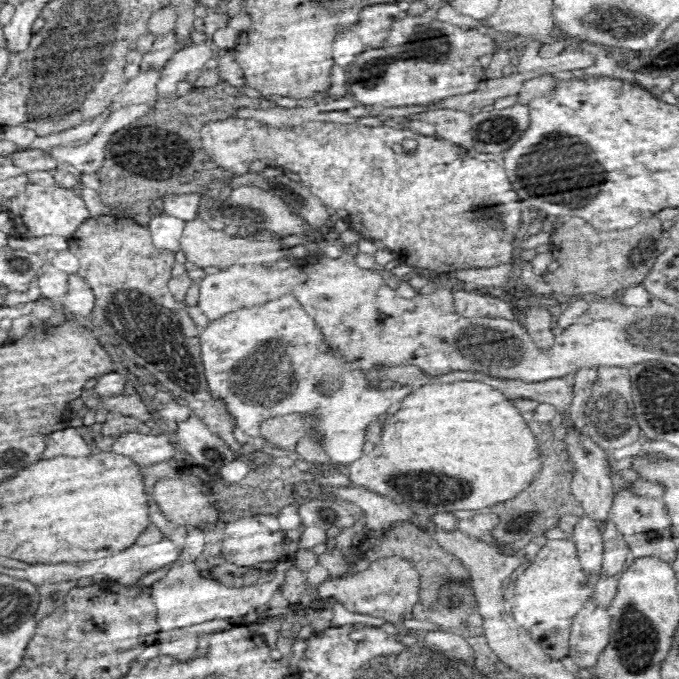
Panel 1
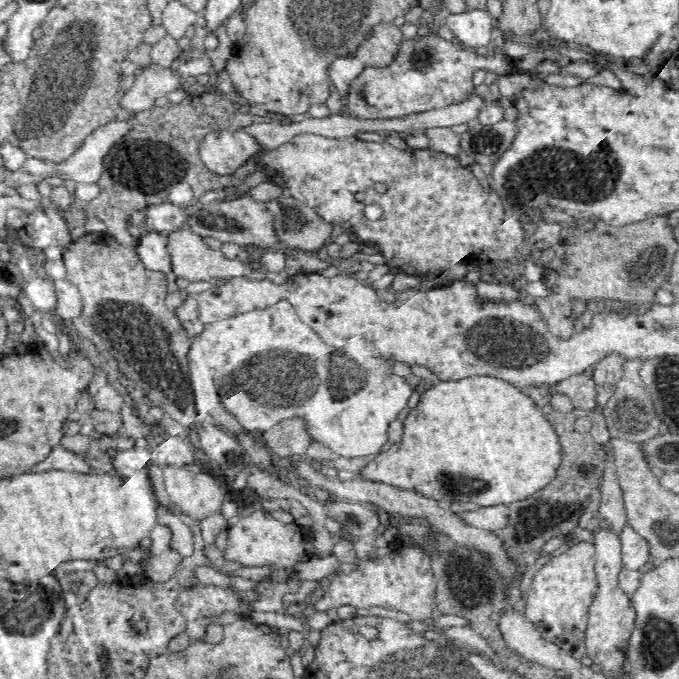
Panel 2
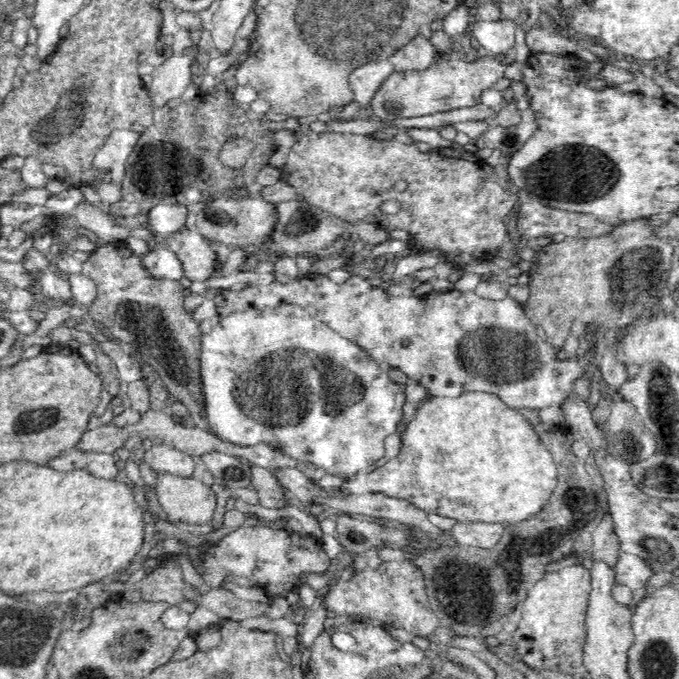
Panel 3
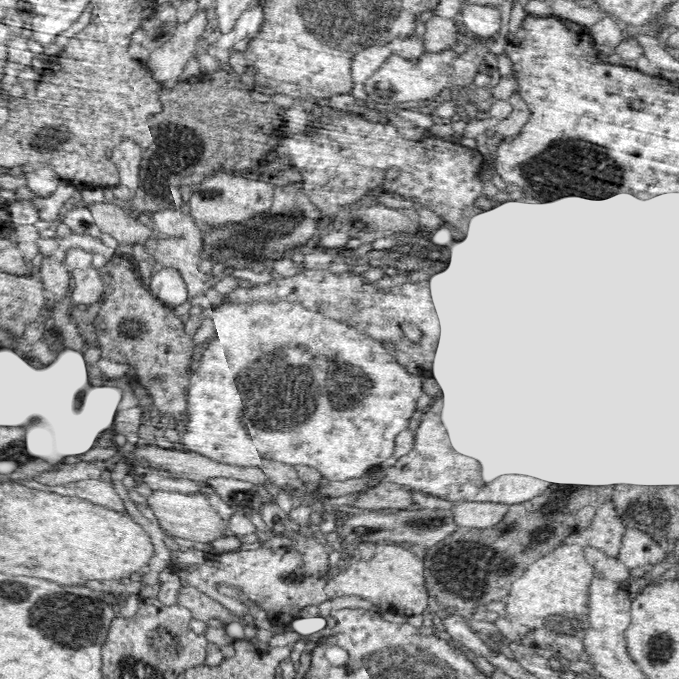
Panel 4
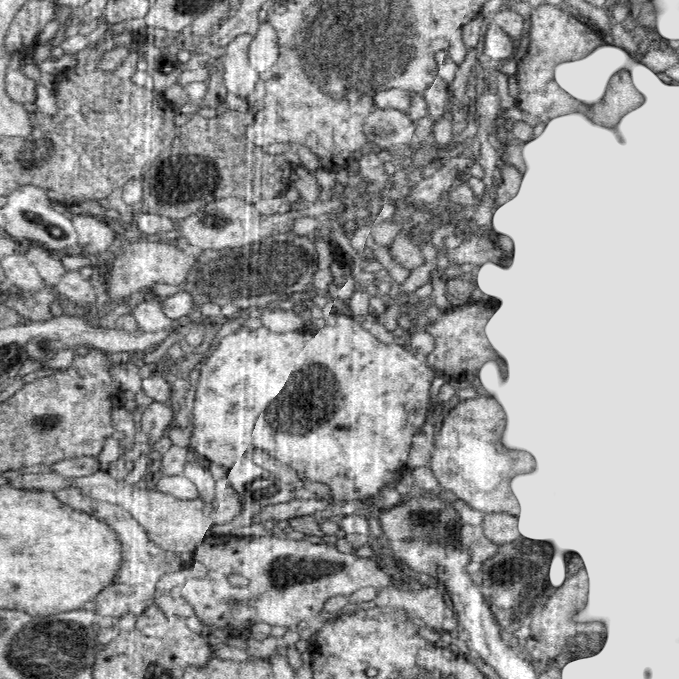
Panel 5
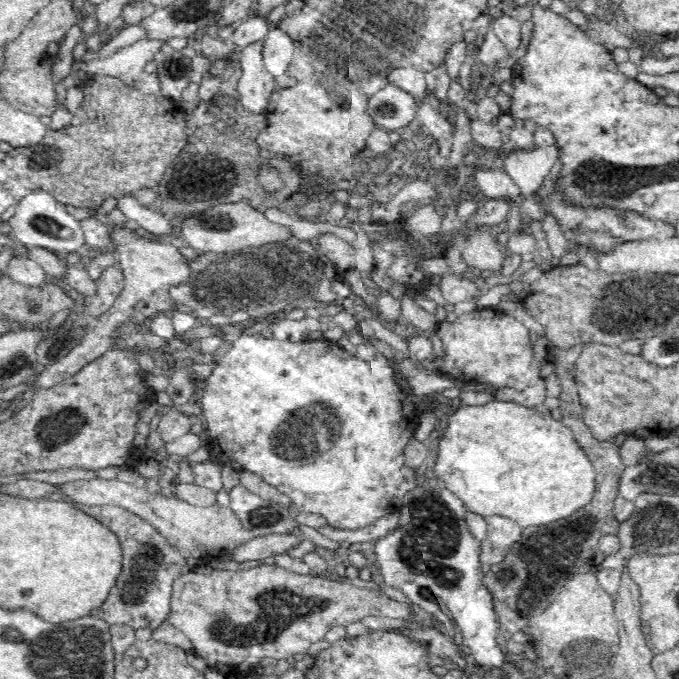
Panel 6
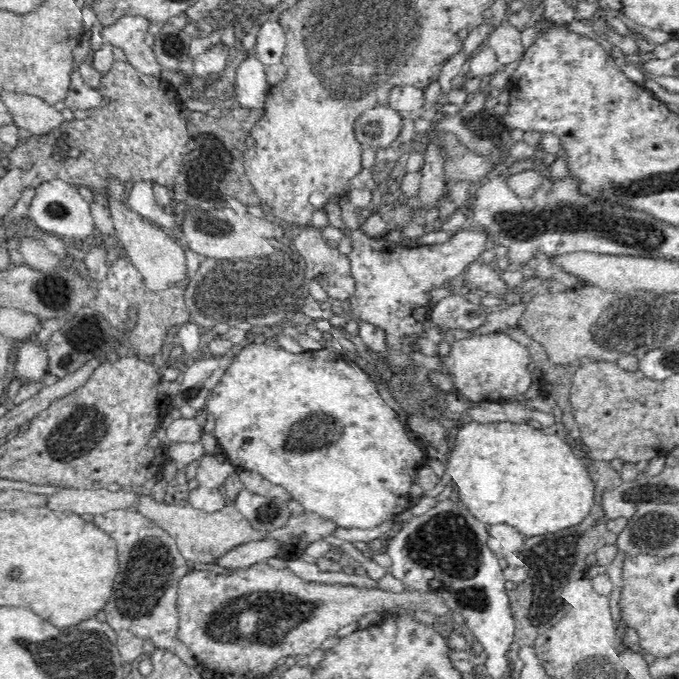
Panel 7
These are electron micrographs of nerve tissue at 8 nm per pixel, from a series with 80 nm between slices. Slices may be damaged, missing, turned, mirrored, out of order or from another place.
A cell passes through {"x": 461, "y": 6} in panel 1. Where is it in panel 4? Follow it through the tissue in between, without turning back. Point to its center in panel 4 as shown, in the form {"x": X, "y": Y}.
{"x": 484, "y": 22}

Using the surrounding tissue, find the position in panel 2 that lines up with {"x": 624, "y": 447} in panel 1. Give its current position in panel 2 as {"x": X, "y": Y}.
{"x": 635, "y": 438}

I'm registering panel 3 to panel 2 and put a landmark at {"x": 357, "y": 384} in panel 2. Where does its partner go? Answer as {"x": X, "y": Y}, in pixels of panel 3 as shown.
{"x": 344, "y": 394}

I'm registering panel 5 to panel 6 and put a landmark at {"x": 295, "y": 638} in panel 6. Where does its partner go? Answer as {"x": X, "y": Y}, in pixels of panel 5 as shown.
{"x": 298, "y": 613}

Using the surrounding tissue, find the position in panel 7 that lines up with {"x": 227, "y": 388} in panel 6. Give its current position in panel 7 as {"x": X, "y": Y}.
{"x": 227, "y": 387}

